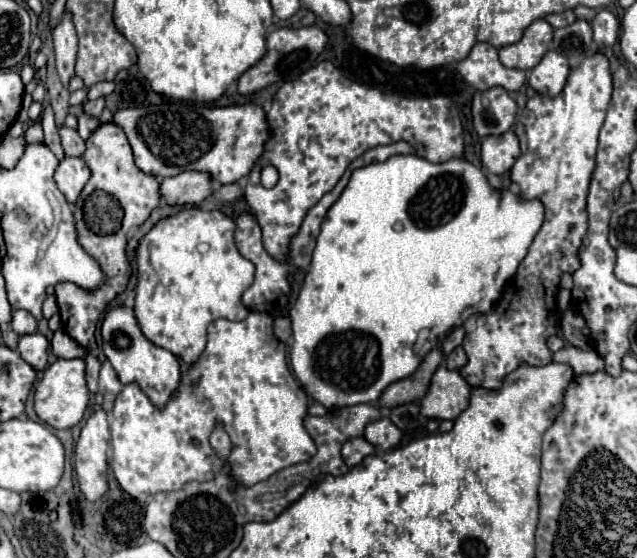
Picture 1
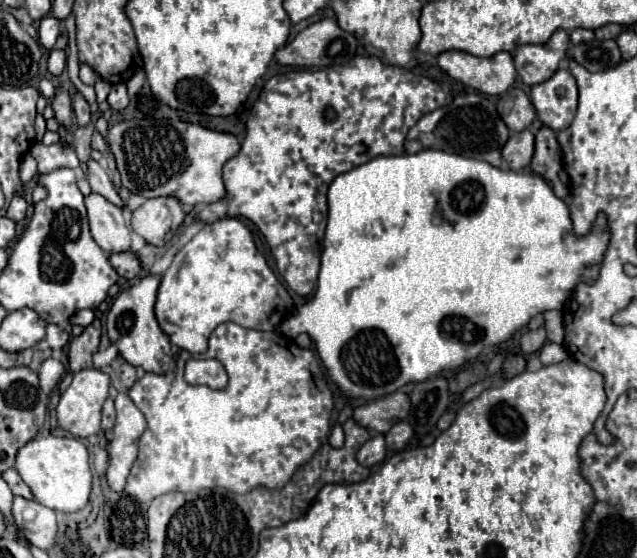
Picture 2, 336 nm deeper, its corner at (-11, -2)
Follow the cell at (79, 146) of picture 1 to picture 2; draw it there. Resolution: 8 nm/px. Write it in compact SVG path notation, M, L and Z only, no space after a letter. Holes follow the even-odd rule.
M91 159L89 165L87 165L87 181L89 181L93 193L103 195L107 201L111 201L111 203L117 205L117 207L125 207L123 199L119 197L119 193L115 191L113 183L111 183L107 171L103 169L101 163L97 163L97 161L93 161L93 159Z

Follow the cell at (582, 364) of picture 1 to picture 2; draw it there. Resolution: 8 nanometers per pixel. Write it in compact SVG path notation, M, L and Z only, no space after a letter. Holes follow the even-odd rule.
M547 311L545 313L545 329L547 339L553 343L563 343L563 314L561 311Z

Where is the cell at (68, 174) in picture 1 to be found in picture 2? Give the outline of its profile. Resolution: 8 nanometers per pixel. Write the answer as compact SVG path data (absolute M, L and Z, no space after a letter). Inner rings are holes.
M97 193L85 197L85 207L89 215L91 235L107 255L131 249L131 233L119 207L111 205L105 197Z

